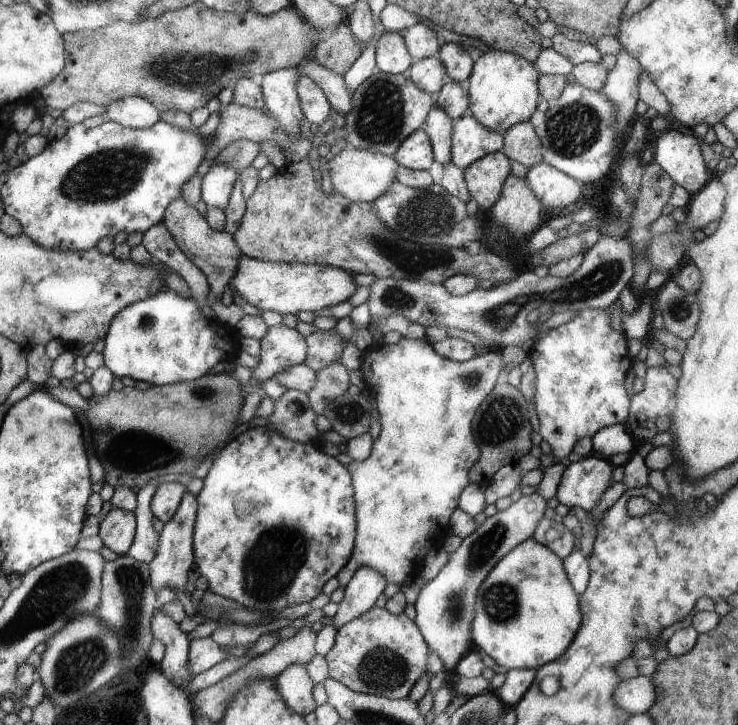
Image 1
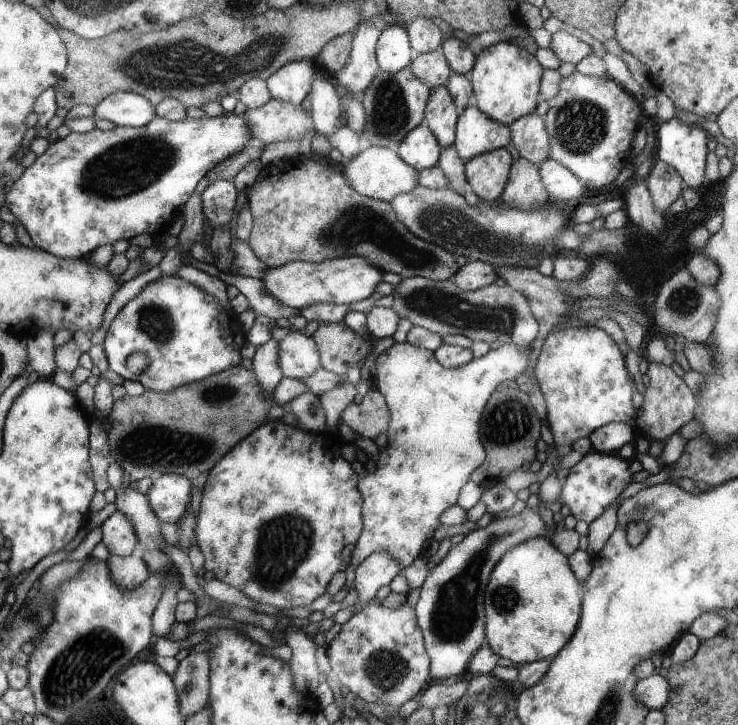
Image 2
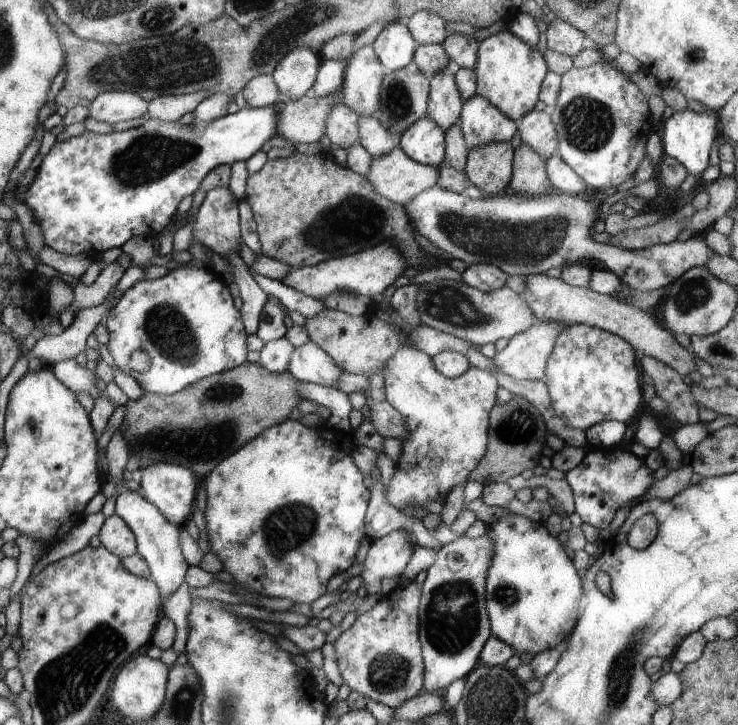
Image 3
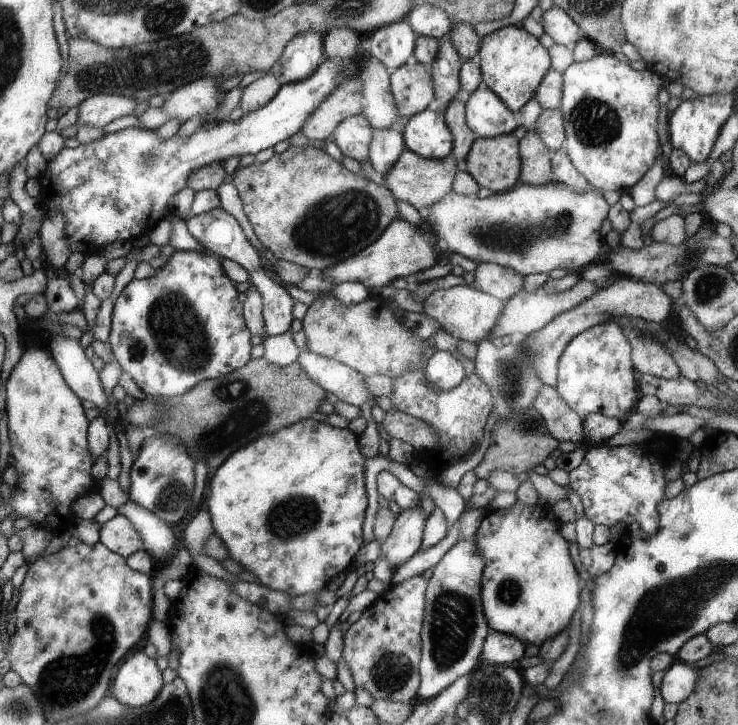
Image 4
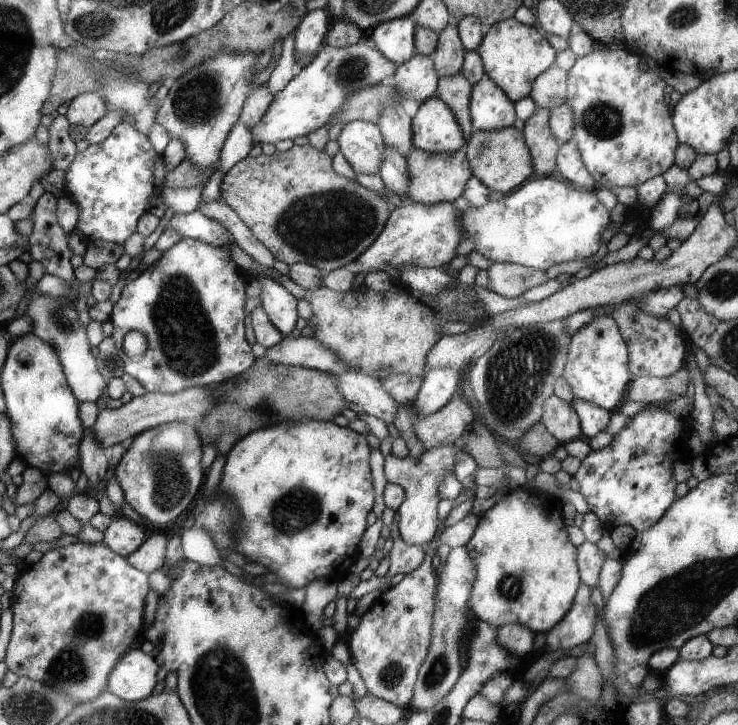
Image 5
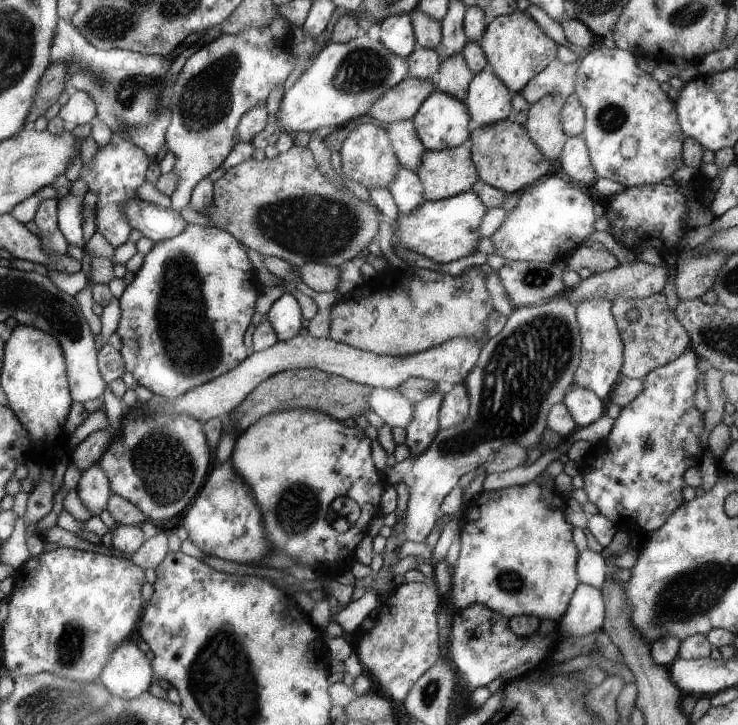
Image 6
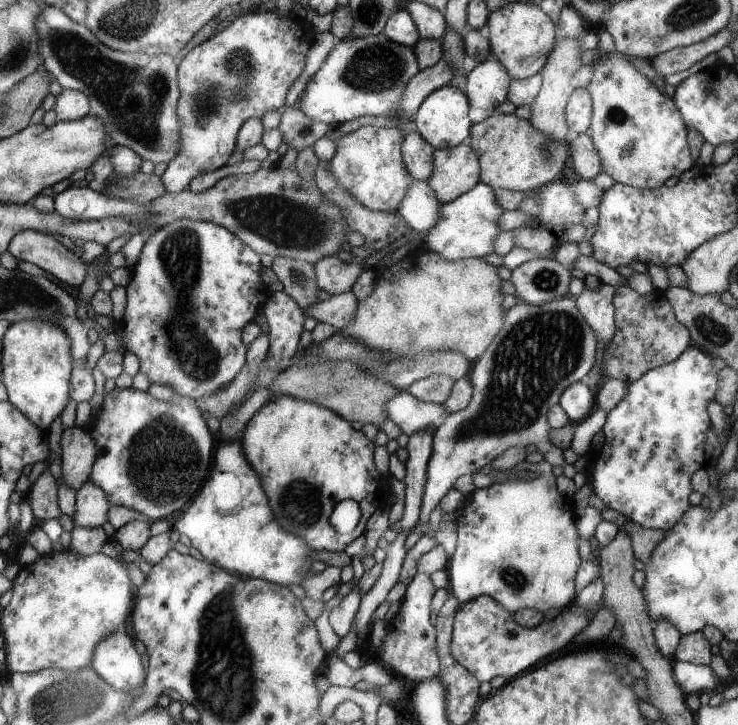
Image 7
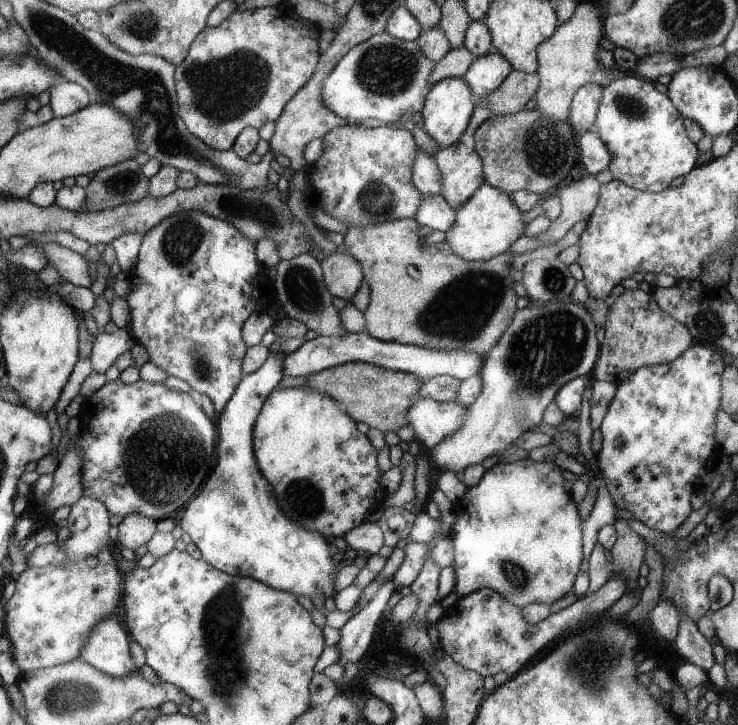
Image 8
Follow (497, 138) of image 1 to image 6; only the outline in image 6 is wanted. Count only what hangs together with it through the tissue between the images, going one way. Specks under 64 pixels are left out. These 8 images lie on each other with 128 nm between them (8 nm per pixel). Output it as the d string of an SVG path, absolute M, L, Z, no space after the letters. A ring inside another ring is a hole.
M489 67L474 75L464 100L469 110L469 130L508 119L514 94Z

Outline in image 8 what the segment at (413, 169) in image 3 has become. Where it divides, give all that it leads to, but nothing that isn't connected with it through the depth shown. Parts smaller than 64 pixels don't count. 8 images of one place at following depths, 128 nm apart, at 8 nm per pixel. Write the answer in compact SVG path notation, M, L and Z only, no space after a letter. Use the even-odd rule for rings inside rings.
M458 142L433 154L441 175L440 195L456 210L485 184L484 164L473 149Z

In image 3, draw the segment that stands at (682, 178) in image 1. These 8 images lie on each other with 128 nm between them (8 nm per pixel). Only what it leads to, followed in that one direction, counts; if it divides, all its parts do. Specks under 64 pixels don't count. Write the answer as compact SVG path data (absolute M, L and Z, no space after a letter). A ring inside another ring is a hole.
M686 108L683 111L676 111L666 122L659 123L657 131L662 138L664 155L678 159L678 162L688 170L692 176L700 176L710 164L708 156L712 150L712 144L720 132L718 123L718 110L705 108L705 112L699 113Z

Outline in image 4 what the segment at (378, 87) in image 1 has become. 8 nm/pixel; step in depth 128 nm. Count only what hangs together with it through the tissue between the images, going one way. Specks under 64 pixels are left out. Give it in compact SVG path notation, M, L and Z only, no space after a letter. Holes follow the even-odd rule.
M410 58L390 75L390 92L402 118L426 110L437 97L431 67Z

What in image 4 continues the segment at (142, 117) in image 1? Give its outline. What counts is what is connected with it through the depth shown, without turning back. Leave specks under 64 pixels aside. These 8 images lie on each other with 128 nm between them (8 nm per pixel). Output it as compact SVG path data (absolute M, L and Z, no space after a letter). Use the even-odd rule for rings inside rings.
M95 94L86 98L78 106L78 122L80 126L103 128L109 122L134 114L139 100L120 95Z

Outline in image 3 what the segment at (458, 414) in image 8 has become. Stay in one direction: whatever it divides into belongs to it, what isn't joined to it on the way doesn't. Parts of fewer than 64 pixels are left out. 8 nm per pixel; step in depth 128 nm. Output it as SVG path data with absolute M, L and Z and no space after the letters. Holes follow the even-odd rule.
M312 341L294 350L288 370L300 383L312 382L332 388L336 388L336 380L344 374L344 370Z

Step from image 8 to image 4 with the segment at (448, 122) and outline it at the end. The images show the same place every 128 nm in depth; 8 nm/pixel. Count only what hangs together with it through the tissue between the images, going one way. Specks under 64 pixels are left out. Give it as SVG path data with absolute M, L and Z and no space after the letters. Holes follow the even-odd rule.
M422 110L410 118L401 133L405 148L424 158L440 160L453 152L453 132L442 112Z

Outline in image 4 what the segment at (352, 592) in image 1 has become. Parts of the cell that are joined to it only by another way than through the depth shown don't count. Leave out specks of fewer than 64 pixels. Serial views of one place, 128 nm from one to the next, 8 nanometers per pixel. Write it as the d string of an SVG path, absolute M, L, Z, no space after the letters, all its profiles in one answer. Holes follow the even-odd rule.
M420 505L400 511L388 538L380 543L379 557L388 560L392 569L410 560L420 550L426 520L428 516Z

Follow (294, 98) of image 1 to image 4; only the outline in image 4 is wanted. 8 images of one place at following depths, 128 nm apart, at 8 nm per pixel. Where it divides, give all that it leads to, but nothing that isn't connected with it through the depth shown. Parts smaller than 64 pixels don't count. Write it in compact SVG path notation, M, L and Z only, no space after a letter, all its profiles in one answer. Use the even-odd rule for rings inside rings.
M314 30L298 34L298 37L294 37L285 46L285 52L280 58L280 74L284 76L286 83L306 80L318 70L318 65L325 58L322 34Z

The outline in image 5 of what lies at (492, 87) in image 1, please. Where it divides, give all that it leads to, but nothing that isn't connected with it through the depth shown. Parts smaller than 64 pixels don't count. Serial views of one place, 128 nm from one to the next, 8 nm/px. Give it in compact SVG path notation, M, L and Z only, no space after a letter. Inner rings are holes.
M516 18L492 25L482 38L477 52L482 58L485 74L488 74L514 103L530 94L530 90L533 90L533 81L556 60L556 50L546 42L546 38L542 38L538 30L520 24Z

